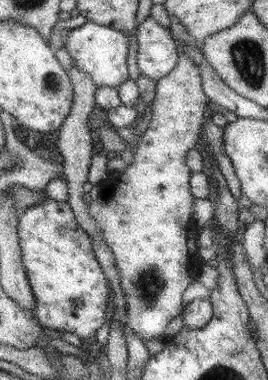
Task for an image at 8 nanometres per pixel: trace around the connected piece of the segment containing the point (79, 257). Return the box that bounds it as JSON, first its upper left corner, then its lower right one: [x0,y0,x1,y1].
[18,198,108,340]

